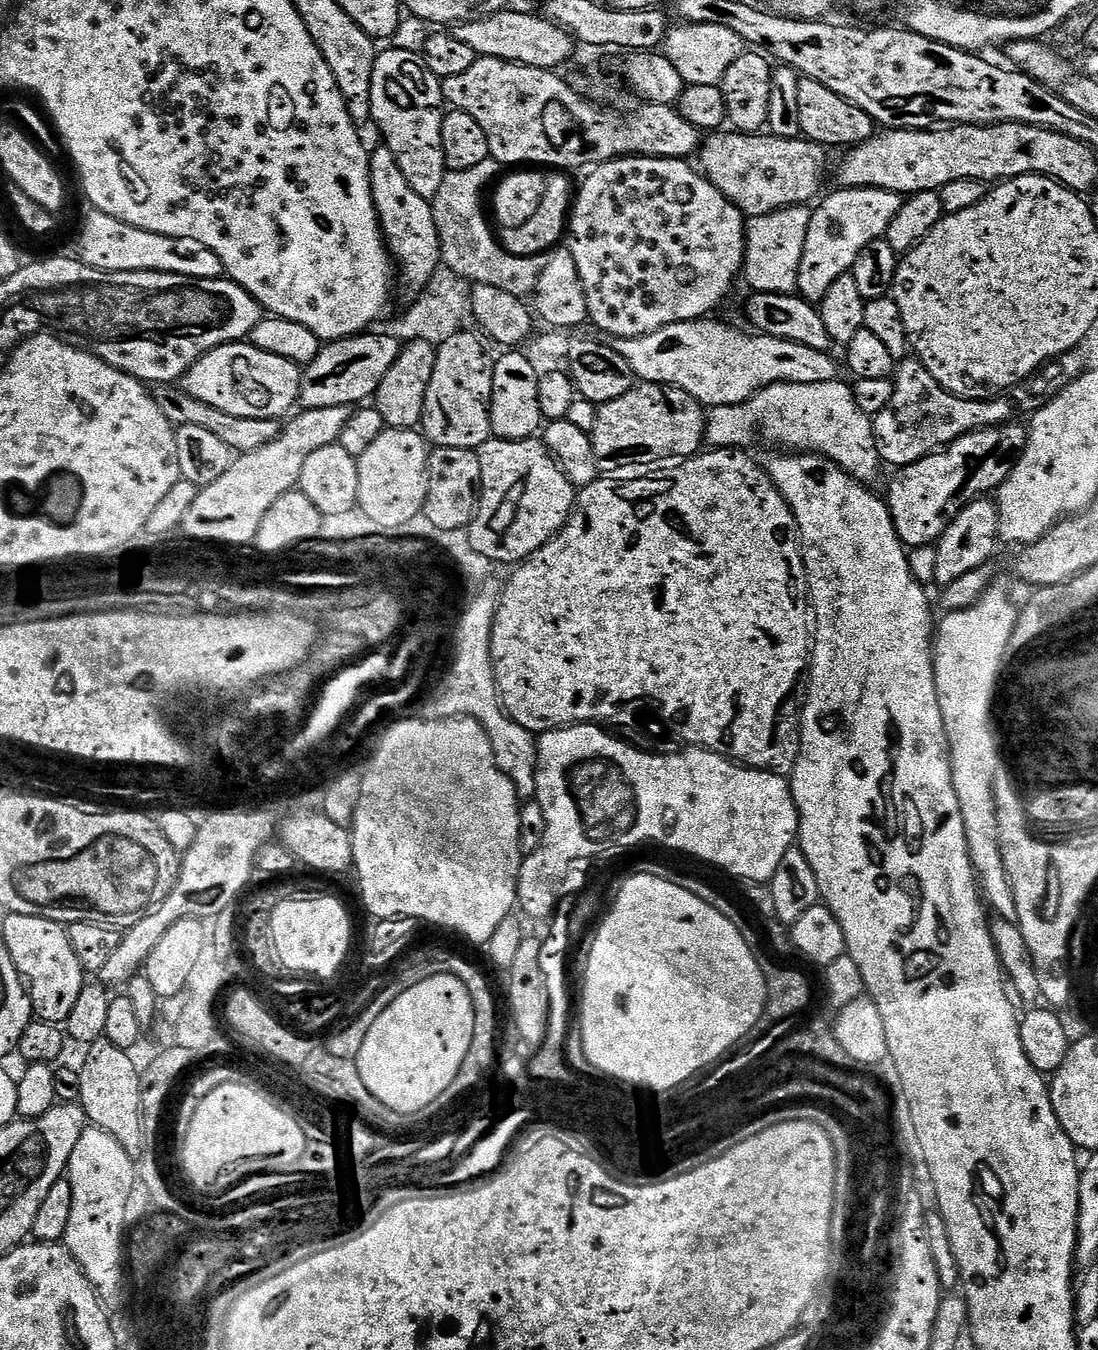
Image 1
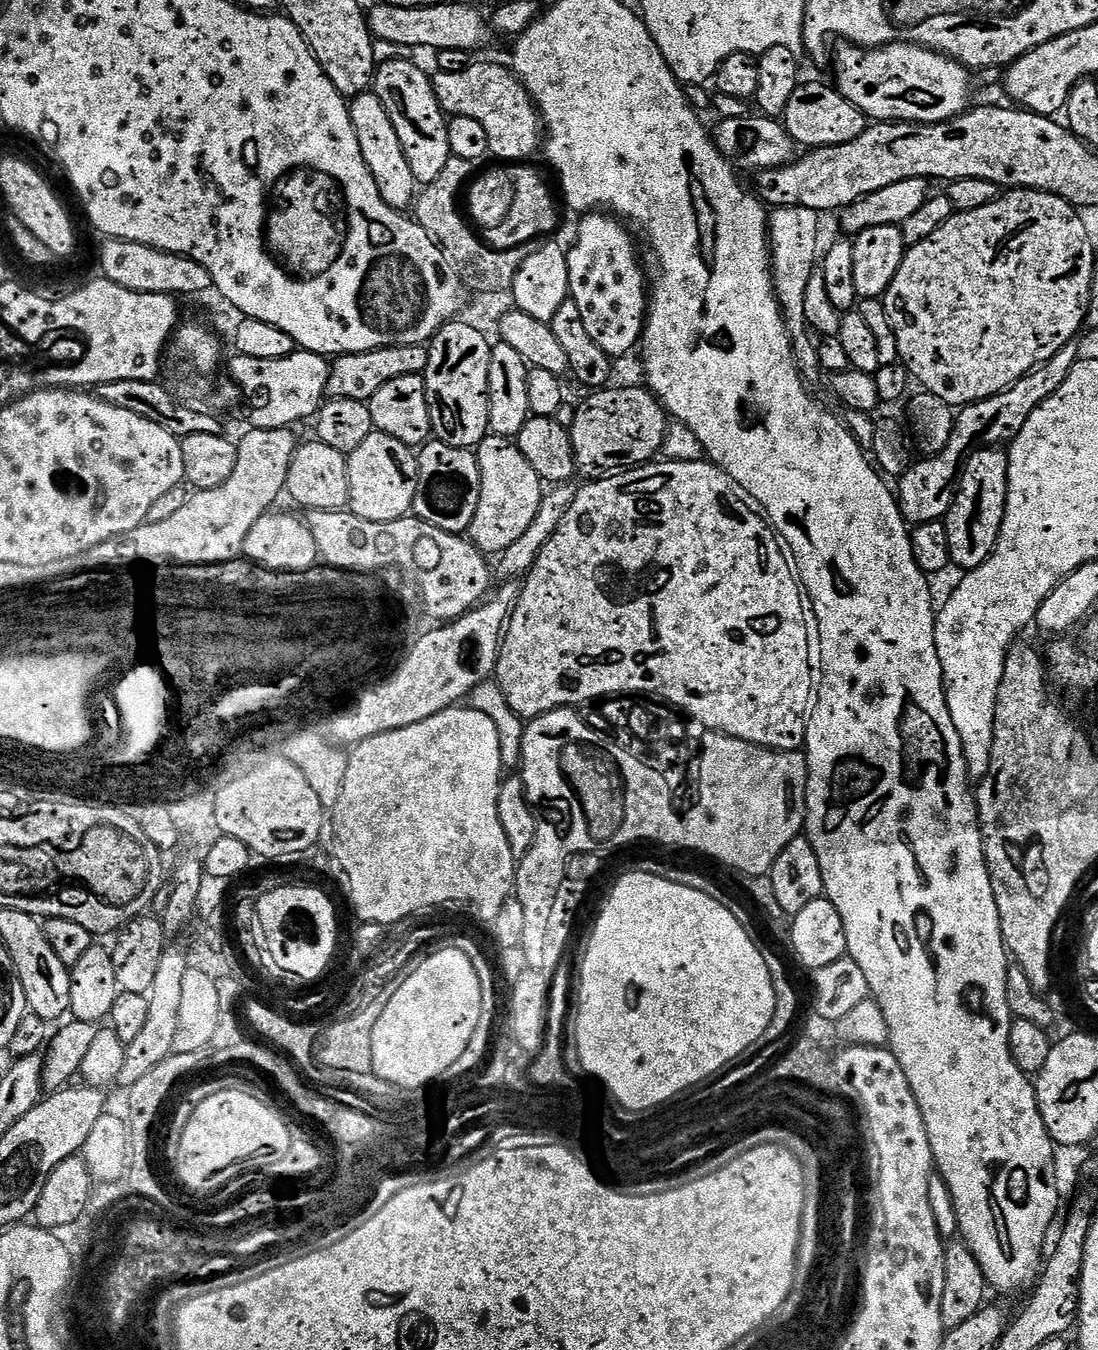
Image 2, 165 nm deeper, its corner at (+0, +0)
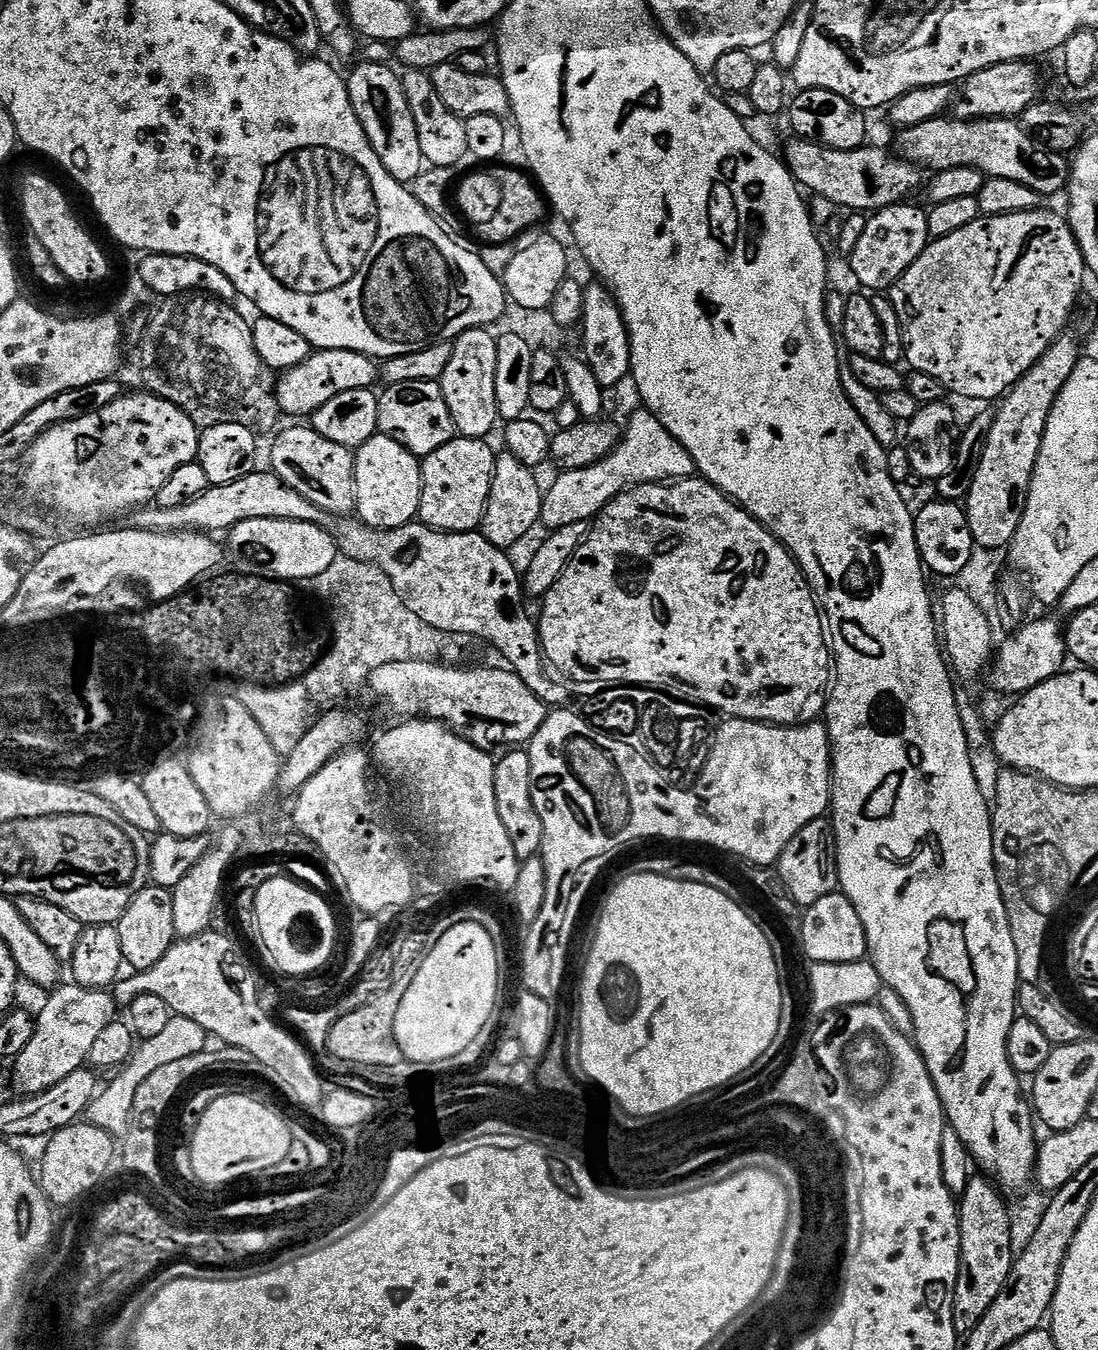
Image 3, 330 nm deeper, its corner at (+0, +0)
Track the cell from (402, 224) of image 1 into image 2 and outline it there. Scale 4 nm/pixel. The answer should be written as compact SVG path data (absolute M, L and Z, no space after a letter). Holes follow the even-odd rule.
M369 90L351 101L352 121L358 140L362 146L364 161L370 166L374 178L380 187L384 201L391 208L408 210L413 207L418 196L418 185L406 156L406 150L398 138L398 130L386 106L381 102L375 91Z

